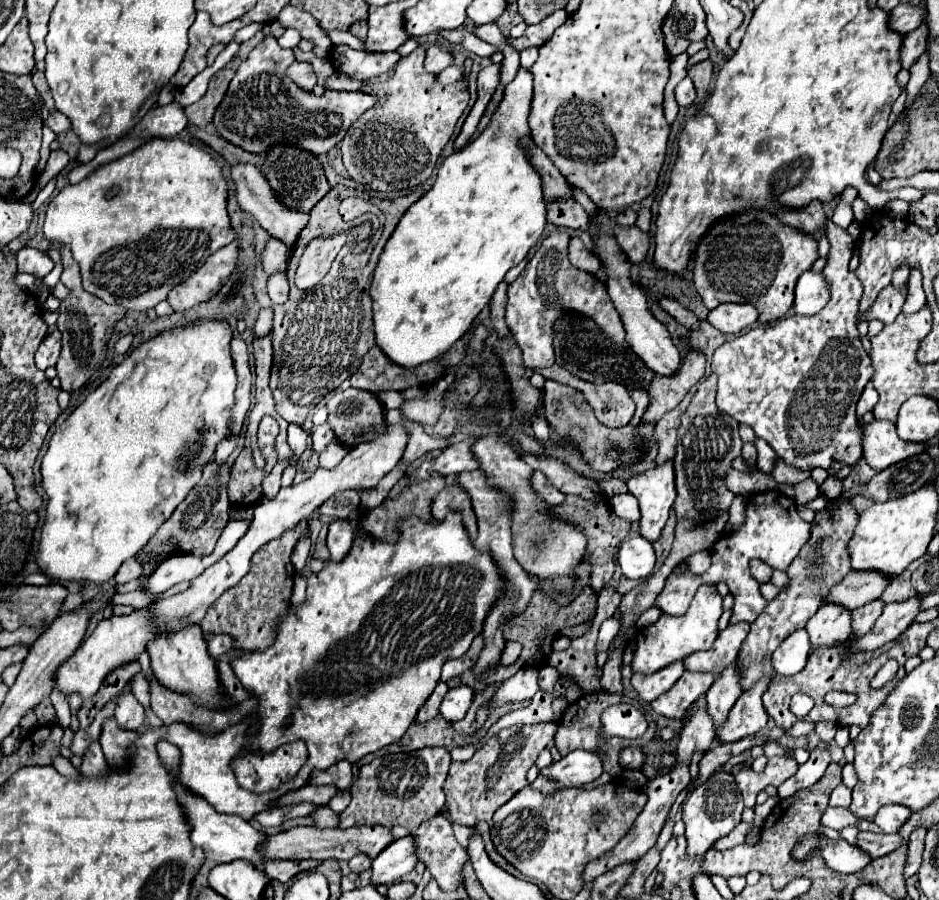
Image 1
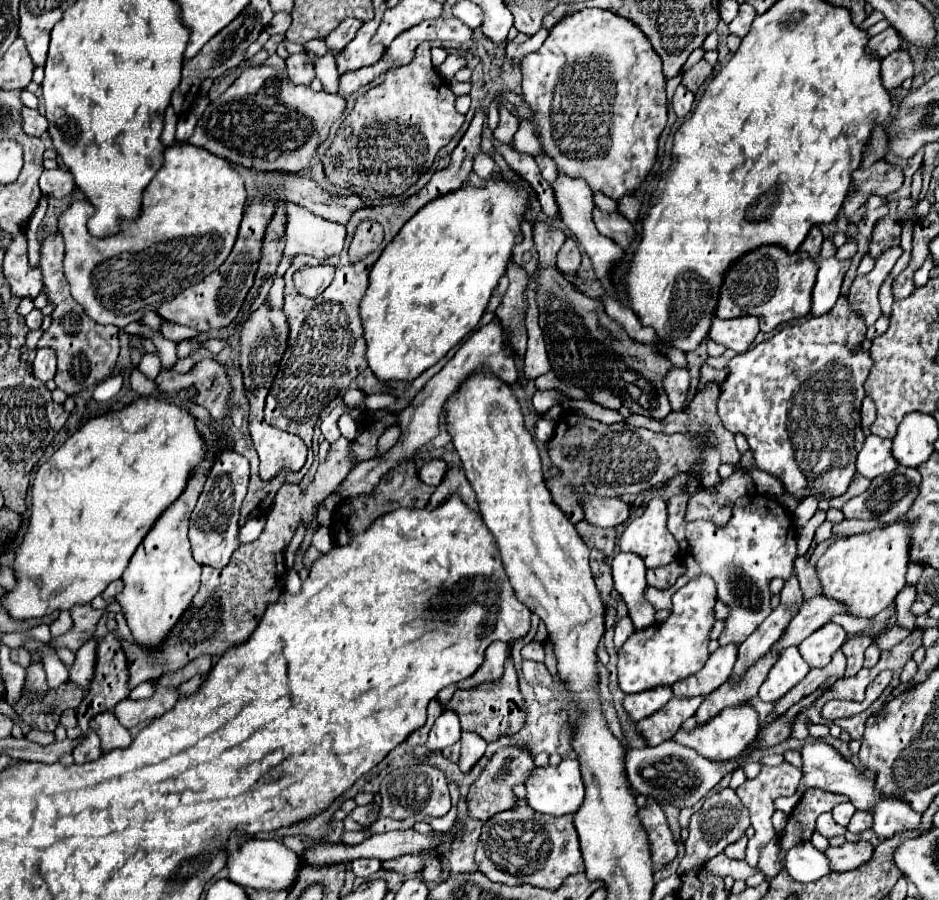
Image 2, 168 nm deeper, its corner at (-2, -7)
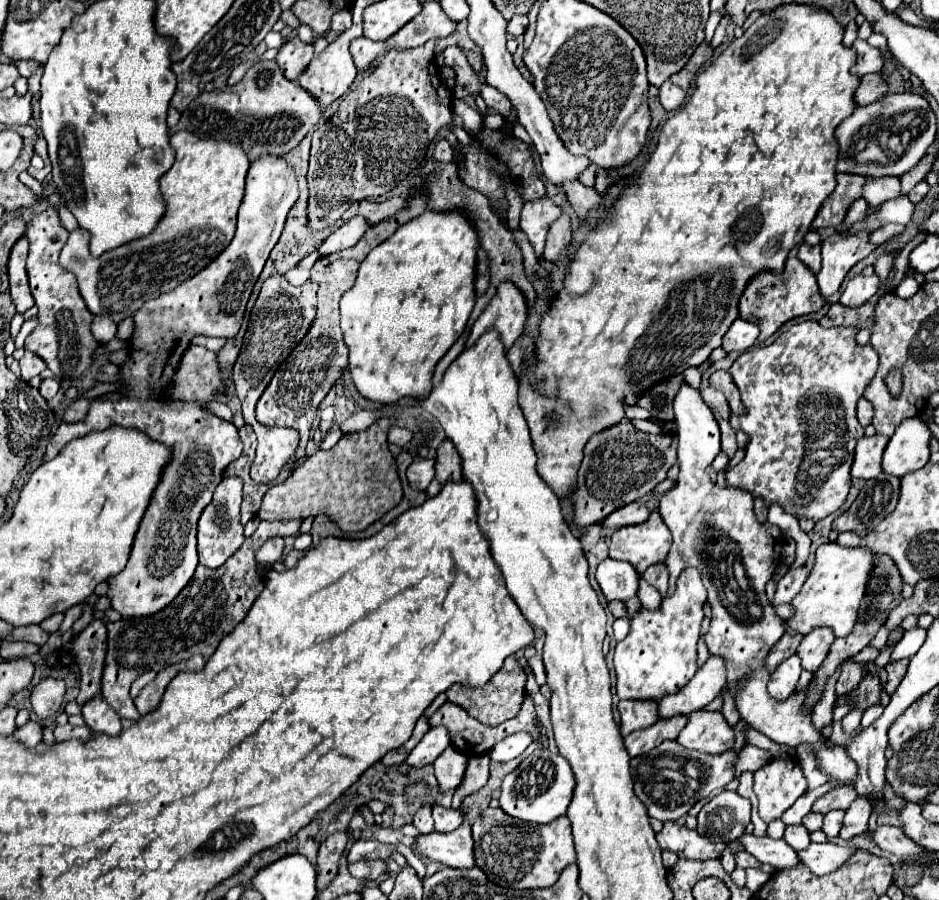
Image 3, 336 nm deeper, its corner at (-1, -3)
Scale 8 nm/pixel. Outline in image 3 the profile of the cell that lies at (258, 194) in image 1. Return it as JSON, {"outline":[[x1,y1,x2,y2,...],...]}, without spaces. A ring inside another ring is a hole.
{"outline":[[353,217,349,221,345,221,339,229,335,229,331,233,331,237,323,239,321,243,317,243,317,251,321,255,329,255,329,253,337,253,337,251,343,251,343,249,349,249,353,247,365,233,369,225,365,223,363,217]]}

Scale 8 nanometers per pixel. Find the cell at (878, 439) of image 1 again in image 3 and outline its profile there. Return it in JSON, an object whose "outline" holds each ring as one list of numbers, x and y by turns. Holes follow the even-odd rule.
{"outline":[[883,435,861,437,855,447,855,461,851,467,851,475,861,477,861,479,875,479,883,471,881,455,887,441,889,439]]}

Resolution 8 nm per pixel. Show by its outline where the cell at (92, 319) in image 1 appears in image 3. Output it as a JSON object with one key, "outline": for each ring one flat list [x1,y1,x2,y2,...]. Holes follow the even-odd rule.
{"outline":[[49,207,29,223,25,235,29,239,27,275,35,305,39,307,39,325,25,339,25,349,43,357,57,379,73,381,93,367,93,353,99,349,101,343,91,333,93,313,81,299,75,277,57,263,57,257,67,243,69,233,61,223,59,213]]}

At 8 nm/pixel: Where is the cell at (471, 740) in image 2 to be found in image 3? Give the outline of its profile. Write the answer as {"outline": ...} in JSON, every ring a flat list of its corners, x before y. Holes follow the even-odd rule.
{"outline":[[465,813,463,825,459,825,453,833,425,833,415,839,415,849,419,855,445,863,447,867,455,869,469,869,475,865,473,859,473,837,471,837,471,823]]}

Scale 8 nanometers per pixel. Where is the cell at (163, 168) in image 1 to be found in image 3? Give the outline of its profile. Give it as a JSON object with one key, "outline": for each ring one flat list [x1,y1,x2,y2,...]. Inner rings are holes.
{"outline":[[189,131,175,133,171,147,177,159,159,179,165,197,165,215,153,233,111,249,101,257,93,257,89,253,89,231,77,227,59,255,61,267,77,277,79,293,87,309,93,315,109,317,113,323,121,323,141,309,145,301,157,299,197,275,227,249,235,235,237,209,243,199,249,169,249,159,243,149,229,141,201,139]]}

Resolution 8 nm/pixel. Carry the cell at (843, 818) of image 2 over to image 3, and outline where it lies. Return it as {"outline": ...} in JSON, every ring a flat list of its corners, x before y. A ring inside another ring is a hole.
{"outline":[[841,809,837,811,829,811,825,815,825,823,823,823,823,833,827,833,827,837,835,837,839,835,839,829,841,829,841,821,843,821,845,813]]}

